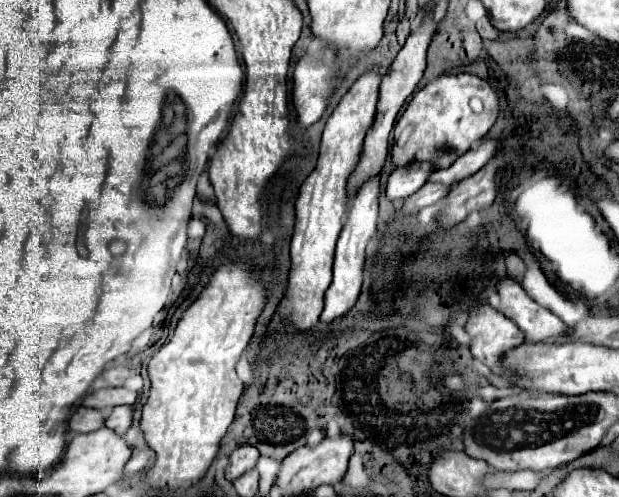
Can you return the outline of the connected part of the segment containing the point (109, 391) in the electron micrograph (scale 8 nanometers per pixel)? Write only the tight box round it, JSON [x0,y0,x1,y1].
[83,388,139,408]

